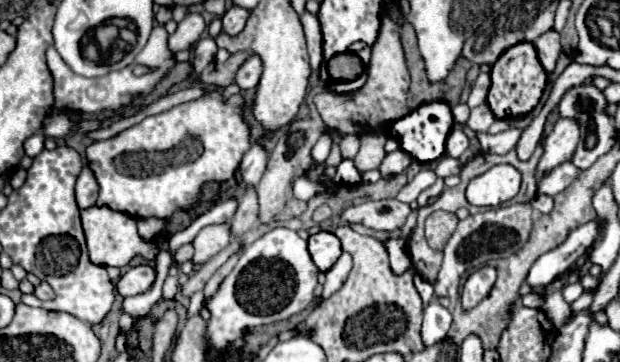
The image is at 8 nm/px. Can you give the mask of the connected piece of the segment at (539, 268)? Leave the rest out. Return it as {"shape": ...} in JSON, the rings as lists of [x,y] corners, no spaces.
{"shape":[[[596,220],[586,222],[570,232],[570,236],[554,250],[542,254],[530,268],[528,284],[532,288],[548,286],[558,274],[566,272],[588,248],[594,246],[596,238],[600,234],[600,226]]]}

